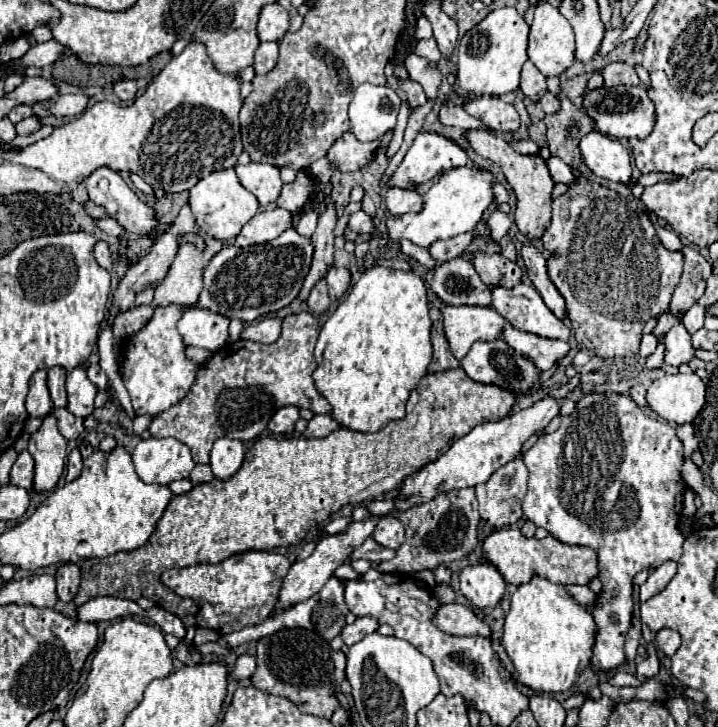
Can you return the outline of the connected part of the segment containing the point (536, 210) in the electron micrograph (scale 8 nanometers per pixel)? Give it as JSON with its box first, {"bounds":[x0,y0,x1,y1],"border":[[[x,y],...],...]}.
{"bounds":[465,129,553,241],"border":[[[471,129],[465,133],[471,147],[477,155],[491,159],[497,163],[507,177],[507,183],[513,187],[517,197],[517,209],[515,209],[515,223],[523,235],[527,235],[531,241],[537,241],[543,237],[545,229],[551,223],[551,191],[553,191],[553,179],[549,175],[547,163],[541,155],[521,155],[509,147],[509,143],[497,135],[491,129]]]}

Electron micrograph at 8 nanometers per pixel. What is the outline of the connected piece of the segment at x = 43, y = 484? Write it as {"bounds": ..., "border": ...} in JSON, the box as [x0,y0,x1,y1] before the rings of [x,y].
{"bounds":[27,415,67,493],"border":[[[47,415],[41,429],[31,435],[27,449],[35,459],[33,491],[41,493],[57,487],[67,459],[65,445],[65,437],[57,431],[57,419],[53,419],[53,415]]]}

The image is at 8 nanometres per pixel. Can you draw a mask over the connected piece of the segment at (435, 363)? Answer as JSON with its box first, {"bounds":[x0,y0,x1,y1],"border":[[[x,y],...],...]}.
{"bounds":[429,299,459,373],"border":[[[435,299],[431,303],[431,343],[433,343],[433,361],[429,365],[429,373],[437,373],[437,371],[449,371],[449,369],[457,369],[459,361],[453,357],[449,343],[443,335],[443,319],[441,319],[441,307],[445,303],[441,299]]]}

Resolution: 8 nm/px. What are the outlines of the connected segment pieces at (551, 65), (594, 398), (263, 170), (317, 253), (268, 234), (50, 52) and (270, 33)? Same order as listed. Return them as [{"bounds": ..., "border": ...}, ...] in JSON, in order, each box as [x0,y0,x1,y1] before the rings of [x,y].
[{"bounds":[529,1,575,77],"border":[[[545,1],[537,3],[535,7],[535,15],[529,31],[529,59],[545,77],[559,77],[575,63],[573,29],[569,27],[569,21],[557,11],[557,7],[551,7]]]},{"bounds":[523,393,685,671],"border":[[[589,393],[589,395],[585,395],[577,403],[575,411],[561,419],[559,429],[551,435],[539,437],[539,441],[523,457],[523,463],[529,469],[529,491],[523,499],[523,515],[527,519],[531,519],[537,527],[547,529],[557,541],[561,541],[565,545],[583,545],[583,547],[589,547],[597,553],[597,561],[599,561],[597,563],[599,565],[597,577],[603,583],[603,589],[601,589],[601,593],[597,593],[597,599],[585,607],[597,623],[593,657],[591,657],[591,665],[595,671],[611,671],[611,669],[617,669],[625,663],[623,645],[625,645],[625,635],[631,627],[631,615],[633,615],[633,577],[645,567],[659,567],[663,561],[669,561],[669,559],[677,561],[681,557],[683,541],[685,541],[685,537],[677,529],[679,519],[681,519],[681,511],[683,511],[683,491],[685,491],[685,481],[681,479],[681,471],[679,471],[681,461],[683,461],[683,443],[677,439],[675,429],[667,423],[661,423],[659,419],[645,415],[629,395],[619,395],[619,393]]]},{"bounds":[235,163,283,207],"border":[[[249,163],[249,165],[235,165],[235,171],[241,185],[257,197],[261,207],[267,207],[279,197],[283,187],[279,167],[267,163]]]},{"bounds":[299,197,337,299],"border":[[[331,197],[325,199],[325,211],[319,215],[319,223],[315,233],[311,235],[311,243],[313,243],[313,261],[311,261],[311,269],[303,281],[303,287],[299,291],[299,299],[307,299],[309,291],[313,287],[313,283],[317,283],[317,279],[321,279],[321,275],[327,273],[329,263],[333,263],[333,229],[335,229],[337,217],[335,217],[335,201],[331,201]]]},{"bounds":[235,207,293,247],"border":[[[281,207],[261,211],[241,229],[241,233],[235,239],[235,245],[247,247],[247,245],[273,241],[285,229],[291,227],[291,219],[293,219],[293,215],[287,209],[281,209]]]},{"bounds":[7,41,63,71],"border":[[[45,41],[45,43],[39,43],[39,45],[33,45],[23,57],[11,61],[7,67],[9,69],[17,69],[17,71],[23,71],[25,67],[45,67],[45,65],[53,65],[57,61],[57,55],[61,55],[63,47],[57,43],[57,41]]]},{"bounds":[257,3,289,41],"border":[[[279,3],[265,5],[259,13],[257,35],[261,41],[281,41],[289,29],[289,13]]]}]

